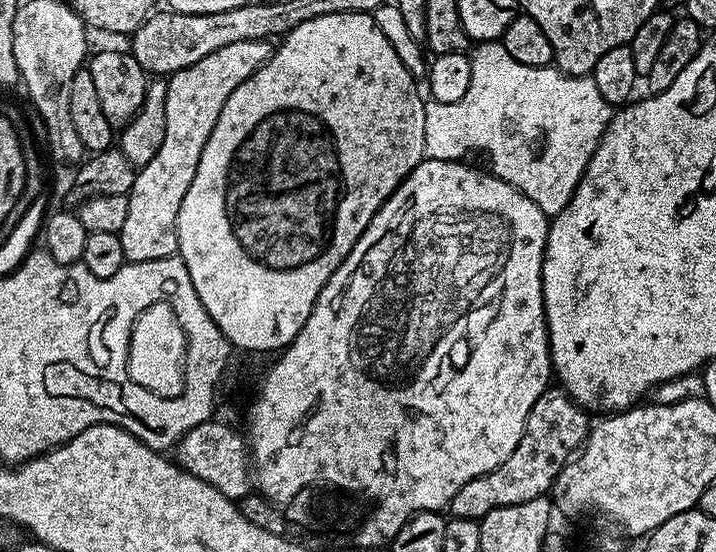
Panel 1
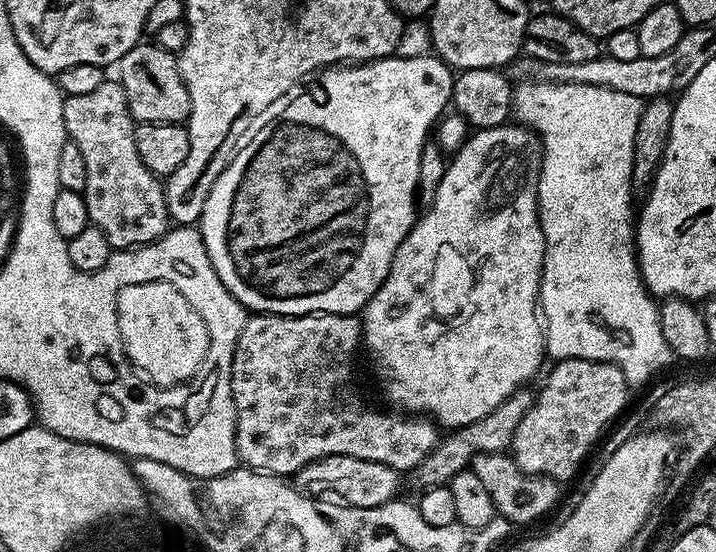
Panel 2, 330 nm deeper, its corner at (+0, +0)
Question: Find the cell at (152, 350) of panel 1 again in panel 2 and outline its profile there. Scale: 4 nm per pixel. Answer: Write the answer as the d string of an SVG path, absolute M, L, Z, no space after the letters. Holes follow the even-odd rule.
M168 280L126 286L118 294L116 313L118 330L129 362L137 373L143 374L157 388L186 384L199 373L206 358L209 330L203 311L195 308L180 293L178 286Z

